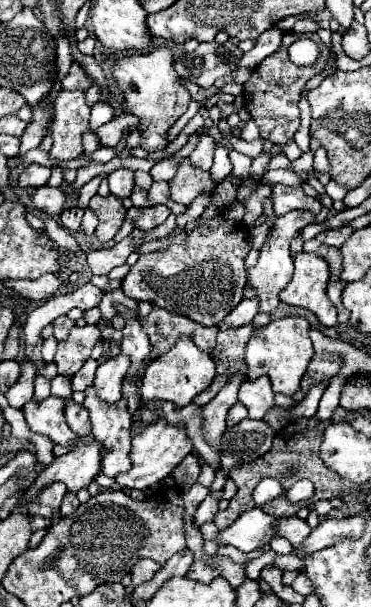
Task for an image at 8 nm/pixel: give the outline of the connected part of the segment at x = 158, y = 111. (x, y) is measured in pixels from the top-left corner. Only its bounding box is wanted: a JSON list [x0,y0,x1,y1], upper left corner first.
[112,46,190,152]

